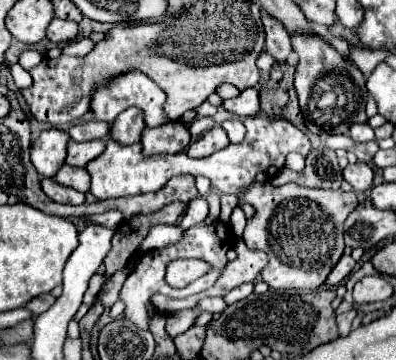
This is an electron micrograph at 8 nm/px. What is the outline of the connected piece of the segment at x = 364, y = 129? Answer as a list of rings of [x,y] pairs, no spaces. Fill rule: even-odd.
[[[365,123],[365,125],[351,125],[349,129],[349,137],[355,141],[355,143],[363,143],[363,141],[371,141],[375,139],[373,135],[373,129]]]

